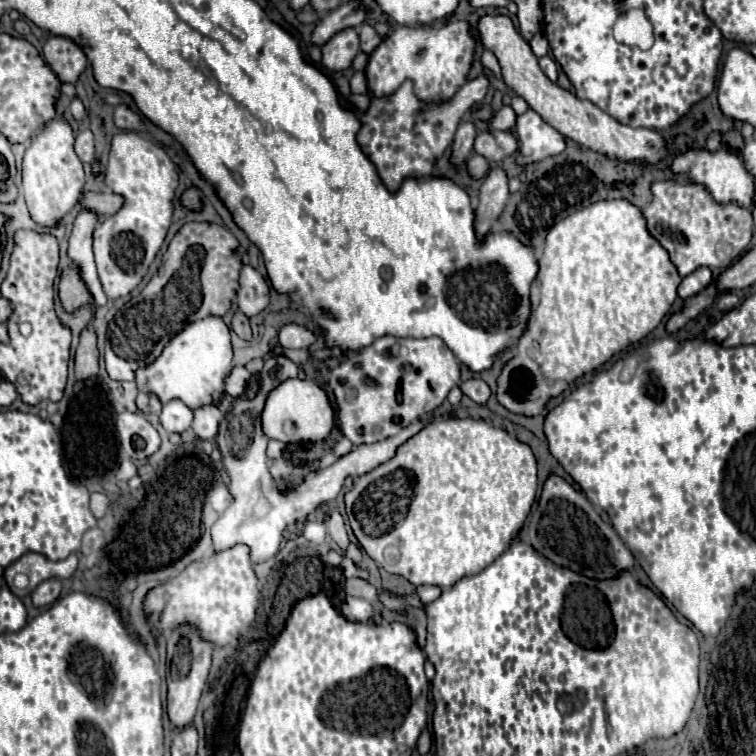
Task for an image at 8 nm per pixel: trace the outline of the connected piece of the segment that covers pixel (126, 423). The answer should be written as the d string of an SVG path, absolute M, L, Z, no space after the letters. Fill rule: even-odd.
M128 410L116 414L116 430L118 430L120 450L129 458L136 458L136 460L148 458L160 446L160 436L156 428L142 414L134 414ZM132 436L142 436L144 448L134 448Z

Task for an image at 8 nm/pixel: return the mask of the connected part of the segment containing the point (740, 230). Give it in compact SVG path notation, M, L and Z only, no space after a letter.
M658 180L652 184L652 202L644 208L650 234L668 250L680 276L696 268L728 268L752 240L752 212L734 202L716 202L704 184L692 180Z

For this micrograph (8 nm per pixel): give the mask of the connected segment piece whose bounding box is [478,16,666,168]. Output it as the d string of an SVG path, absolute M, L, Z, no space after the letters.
M484 16L480 18L480 36L482 44L492 50L502 66L502 78L510 90L514 90L520 98L528 102L532 110L536 110L544 122L548 122L552 128L562 132L566 138L578 142L580 146L602 152L610 158L618 160L636 160L636 162L650 162L656 168L662 168L666 164L664 154L666 146L662 136L656 130L648 128L632 128L626 124L616 122L612 116L590 104L588 100L578 100L572 92L560 88L558 84L550 82L550 78L540 70L538 58L532 54L528 42L516 32L512 20L508 16Z

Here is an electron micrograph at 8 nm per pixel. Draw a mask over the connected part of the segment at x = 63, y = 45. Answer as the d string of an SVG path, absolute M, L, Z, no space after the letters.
M52 36L44 44L44 60L50 64L50 68L58 74L62 82L72 84L78 80L78 76L84 72L88 64L84 52L76 44L60 36Z

